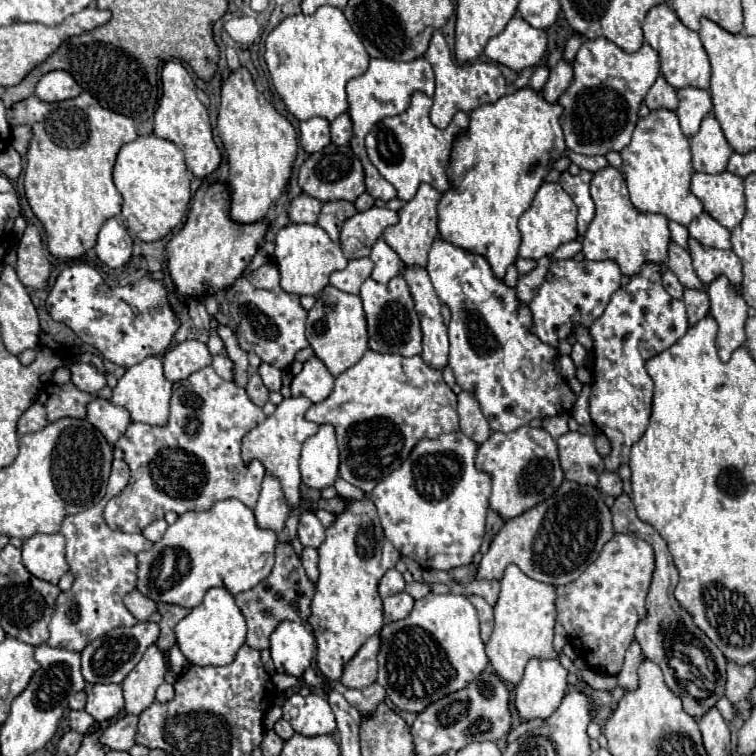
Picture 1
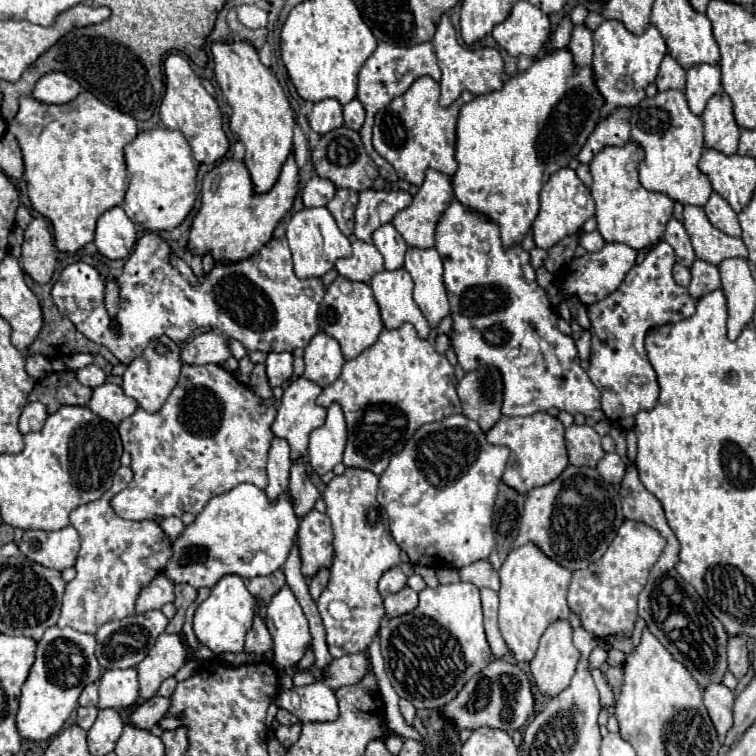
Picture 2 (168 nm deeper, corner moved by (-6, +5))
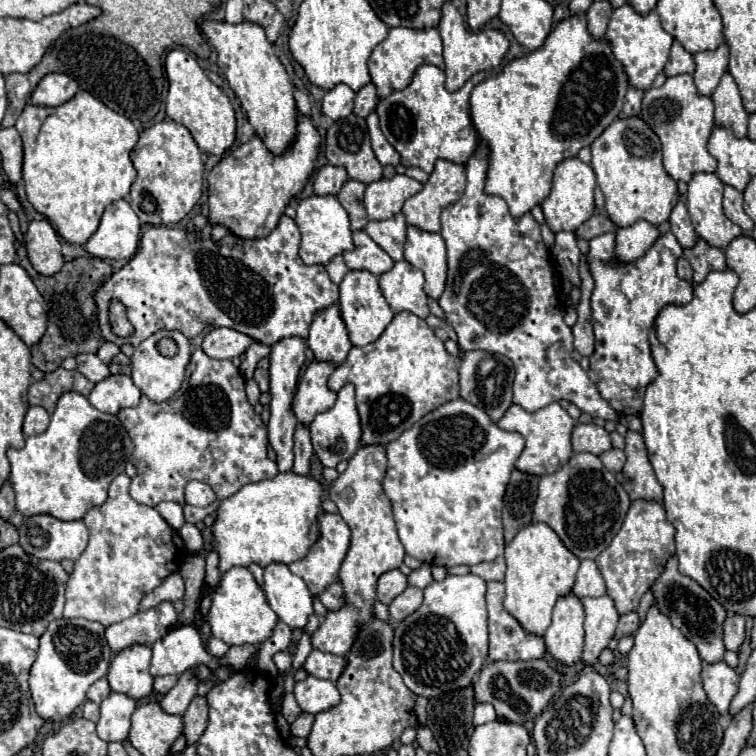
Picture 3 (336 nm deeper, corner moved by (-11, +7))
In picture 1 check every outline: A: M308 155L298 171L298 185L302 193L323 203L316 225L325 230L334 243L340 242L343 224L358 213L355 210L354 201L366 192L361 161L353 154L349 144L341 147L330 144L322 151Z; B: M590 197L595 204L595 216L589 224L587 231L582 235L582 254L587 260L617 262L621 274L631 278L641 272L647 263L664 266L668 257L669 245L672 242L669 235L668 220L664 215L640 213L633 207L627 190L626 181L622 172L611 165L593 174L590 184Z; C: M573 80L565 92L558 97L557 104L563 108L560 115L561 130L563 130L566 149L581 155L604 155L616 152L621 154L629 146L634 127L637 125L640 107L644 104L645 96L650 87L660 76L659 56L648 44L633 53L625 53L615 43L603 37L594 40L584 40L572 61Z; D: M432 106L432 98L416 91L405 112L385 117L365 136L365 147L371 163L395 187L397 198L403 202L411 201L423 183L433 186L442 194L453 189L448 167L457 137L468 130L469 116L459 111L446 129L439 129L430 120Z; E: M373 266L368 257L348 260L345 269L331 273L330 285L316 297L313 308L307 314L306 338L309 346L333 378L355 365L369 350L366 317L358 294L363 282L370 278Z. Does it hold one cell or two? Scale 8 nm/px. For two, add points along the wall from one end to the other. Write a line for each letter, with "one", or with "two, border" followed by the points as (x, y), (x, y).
A: two, border (353, 203), (346, 200), (332, 200), (323, 204)
B: one
C: one
D: one
E: two, border (330, 284), (345, 292), (357, 295)

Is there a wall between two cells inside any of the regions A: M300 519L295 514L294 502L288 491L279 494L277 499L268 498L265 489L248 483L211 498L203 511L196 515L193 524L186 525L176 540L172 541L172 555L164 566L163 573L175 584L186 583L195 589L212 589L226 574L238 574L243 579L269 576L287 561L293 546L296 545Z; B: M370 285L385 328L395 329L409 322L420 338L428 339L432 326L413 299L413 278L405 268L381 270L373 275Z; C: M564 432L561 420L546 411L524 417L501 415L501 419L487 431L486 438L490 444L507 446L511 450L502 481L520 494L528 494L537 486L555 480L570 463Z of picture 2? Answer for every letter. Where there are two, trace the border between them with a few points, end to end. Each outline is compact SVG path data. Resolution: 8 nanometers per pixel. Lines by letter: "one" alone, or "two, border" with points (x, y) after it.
A: one
B: one
C: one

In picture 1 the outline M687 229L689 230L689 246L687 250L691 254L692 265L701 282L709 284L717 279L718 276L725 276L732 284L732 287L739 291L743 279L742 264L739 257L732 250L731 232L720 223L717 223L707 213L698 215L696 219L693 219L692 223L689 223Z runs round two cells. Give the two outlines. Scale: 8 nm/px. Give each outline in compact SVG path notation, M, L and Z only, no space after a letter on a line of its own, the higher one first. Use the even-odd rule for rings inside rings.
M707 213L698 215L692 223L689 223L687 229L689 230L689 238L696 240L703 247L721 250L732 249L731 232Z
M688 240L687 250L691 254L692 265L703 284L709 284L718 276L725 276L735 290L740 290L743 279L742 264L732 249L703 247L696 240Z

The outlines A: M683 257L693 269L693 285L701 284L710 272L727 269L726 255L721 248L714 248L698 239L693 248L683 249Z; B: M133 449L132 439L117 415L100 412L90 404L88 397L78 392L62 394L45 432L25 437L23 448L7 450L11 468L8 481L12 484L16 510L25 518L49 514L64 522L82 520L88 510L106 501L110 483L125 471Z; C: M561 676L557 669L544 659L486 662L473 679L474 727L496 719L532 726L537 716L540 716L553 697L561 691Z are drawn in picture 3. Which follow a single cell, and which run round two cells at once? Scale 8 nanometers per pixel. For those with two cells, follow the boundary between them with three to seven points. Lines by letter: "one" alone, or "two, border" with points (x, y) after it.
A: one
B: one
C: two, border (475, 705), (483, 702), (489, 703), (497, 718)

